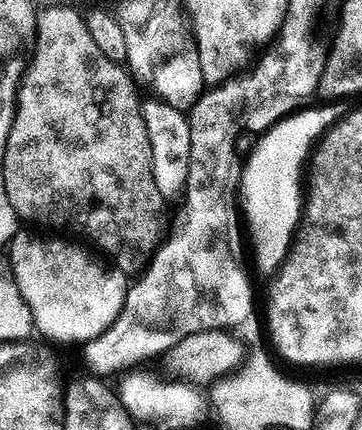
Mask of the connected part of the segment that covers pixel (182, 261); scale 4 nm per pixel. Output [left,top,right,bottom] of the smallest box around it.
[97,47,321,359]

